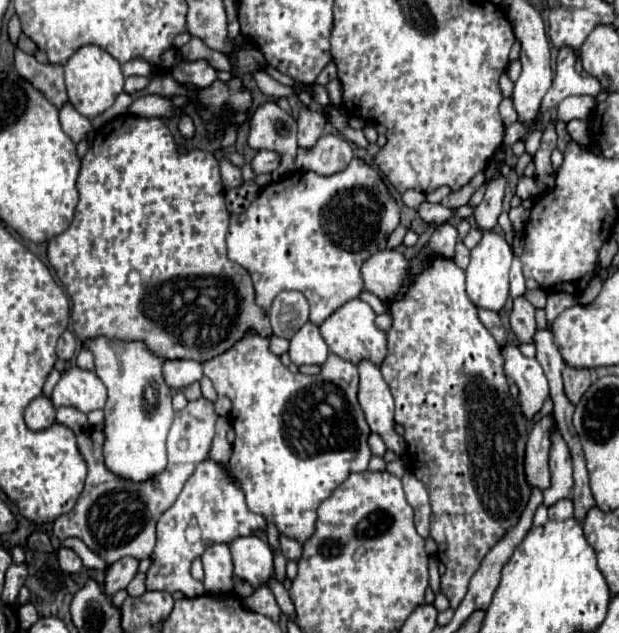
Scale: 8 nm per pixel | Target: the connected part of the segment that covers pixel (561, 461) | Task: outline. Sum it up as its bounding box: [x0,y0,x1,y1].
[543,426,573,506]

